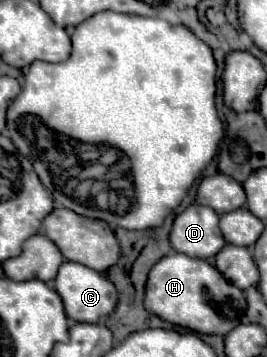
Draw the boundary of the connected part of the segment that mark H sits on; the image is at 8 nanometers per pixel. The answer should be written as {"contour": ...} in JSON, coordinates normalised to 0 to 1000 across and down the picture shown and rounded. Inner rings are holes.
{"contour":[[[697,711],[614,717],[554,768],[539,863],[607,896],[689,913],[742,936],[854,936],[921,880],[921,835],[899,807],[839,784],[772,728]]]}

